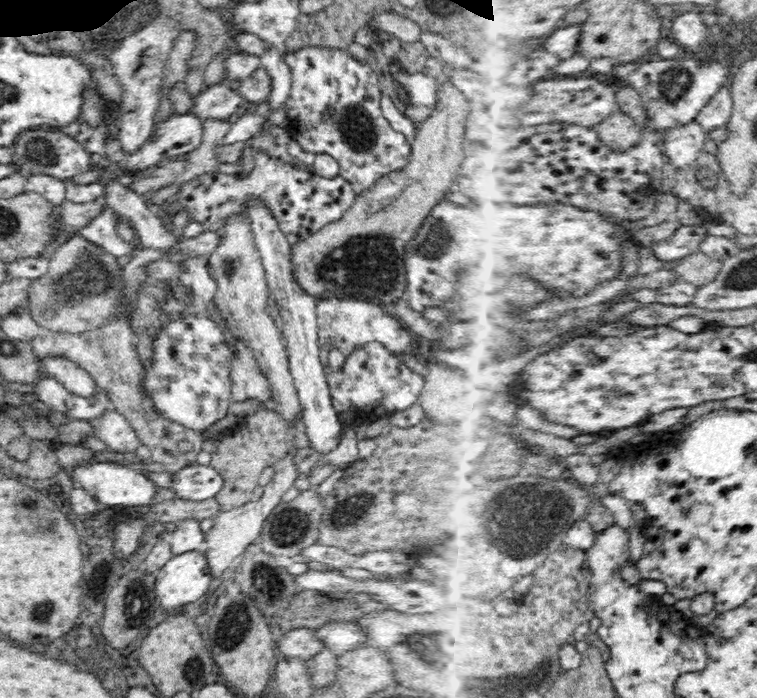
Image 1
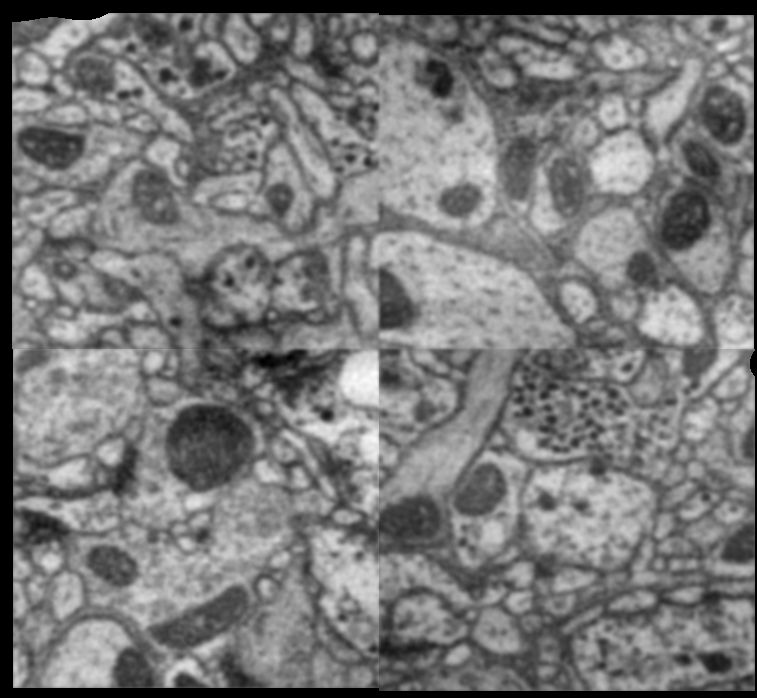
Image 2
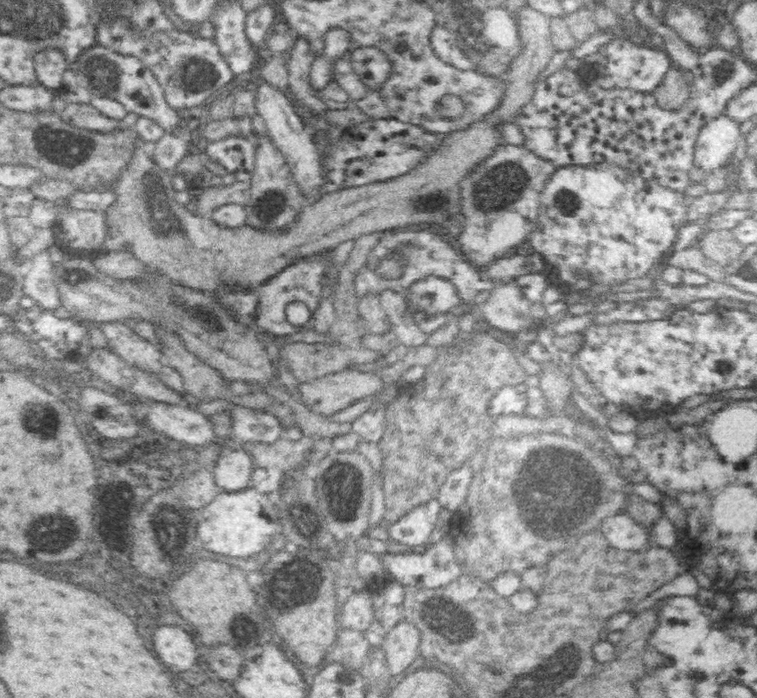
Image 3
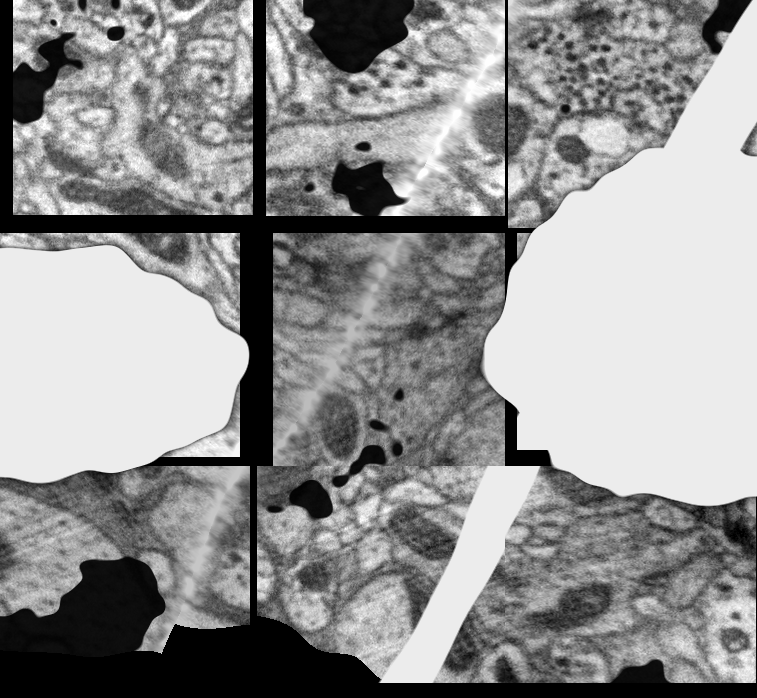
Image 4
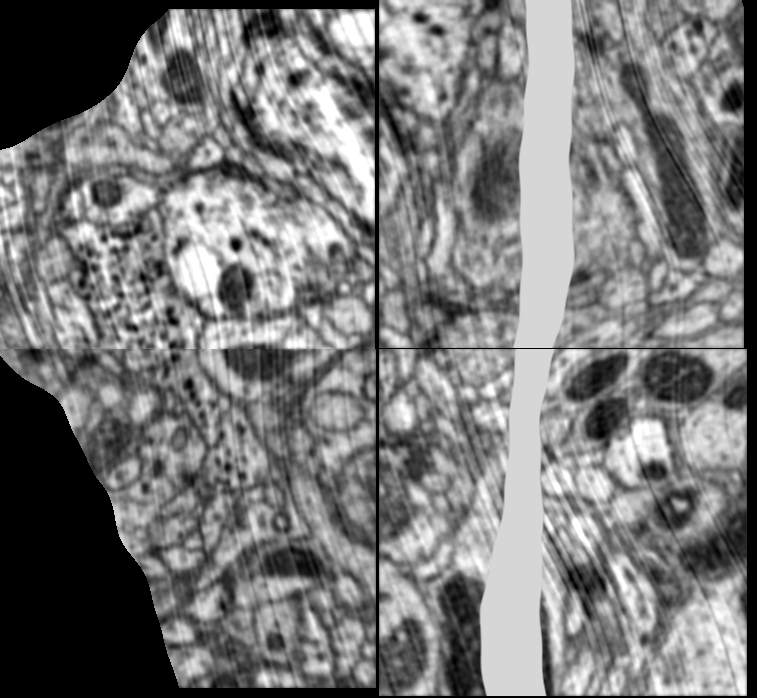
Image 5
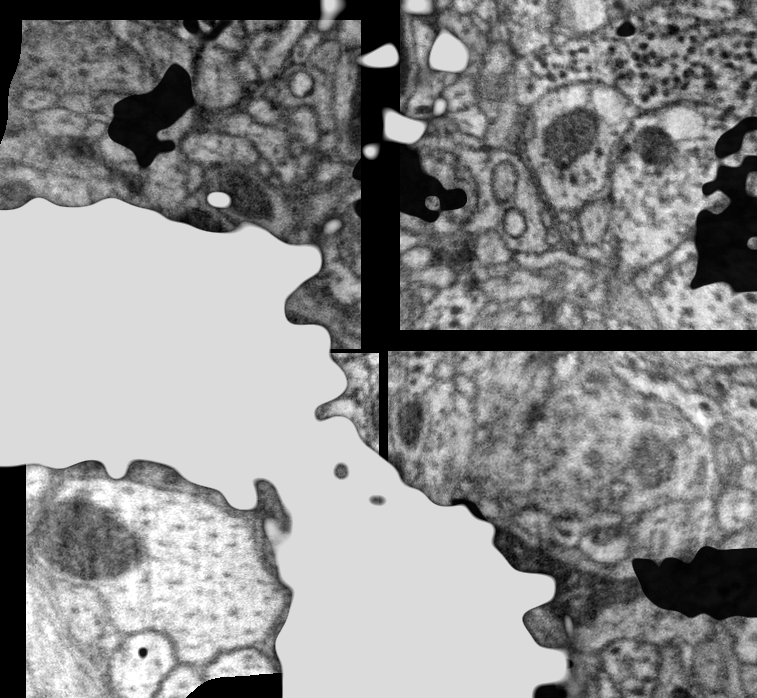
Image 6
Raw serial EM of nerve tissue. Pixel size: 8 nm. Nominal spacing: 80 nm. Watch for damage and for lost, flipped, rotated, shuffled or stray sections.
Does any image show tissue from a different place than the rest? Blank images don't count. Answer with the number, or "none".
none

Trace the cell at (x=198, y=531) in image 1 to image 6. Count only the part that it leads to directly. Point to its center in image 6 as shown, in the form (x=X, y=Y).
(x=353, y=374)

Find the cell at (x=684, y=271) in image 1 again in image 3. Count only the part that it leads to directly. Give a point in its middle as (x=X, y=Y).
(x=721, y=246)

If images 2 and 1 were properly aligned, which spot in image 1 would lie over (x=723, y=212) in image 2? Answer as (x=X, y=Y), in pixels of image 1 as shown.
(x=271, y=610)

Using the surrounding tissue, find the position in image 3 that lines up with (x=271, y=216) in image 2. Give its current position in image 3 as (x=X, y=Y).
(x=259, y=229)

